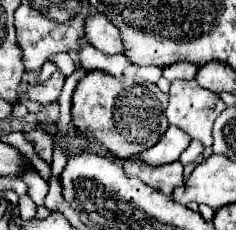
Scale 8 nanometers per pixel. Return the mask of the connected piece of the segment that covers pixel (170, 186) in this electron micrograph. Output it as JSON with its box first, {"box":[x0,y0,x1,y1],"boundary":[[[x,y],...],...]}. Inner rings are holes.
{"box":[124,159,184,199],"boundary":[[[128,159],[128,161],[124,161],[124,173],[128,177],[138,177],[140,181],[144,181],[152,189],[168,195],[170,199],[172,199],[172,191],[176,187],[184,185],[180,161],[162,165],[162,167],[148,167],[148,165],[140,165],[136,159]]]}

